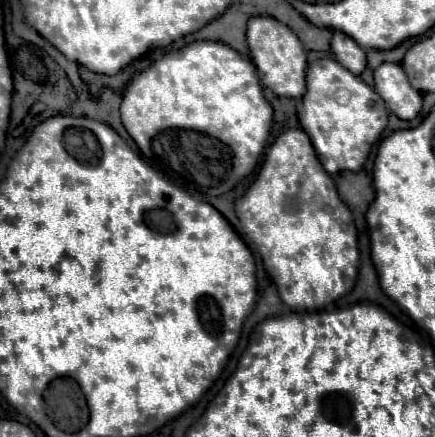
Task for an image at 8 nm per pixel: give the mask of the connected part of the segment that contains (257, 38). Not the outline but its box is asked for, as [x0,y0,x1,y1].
[247,17,307,99]

